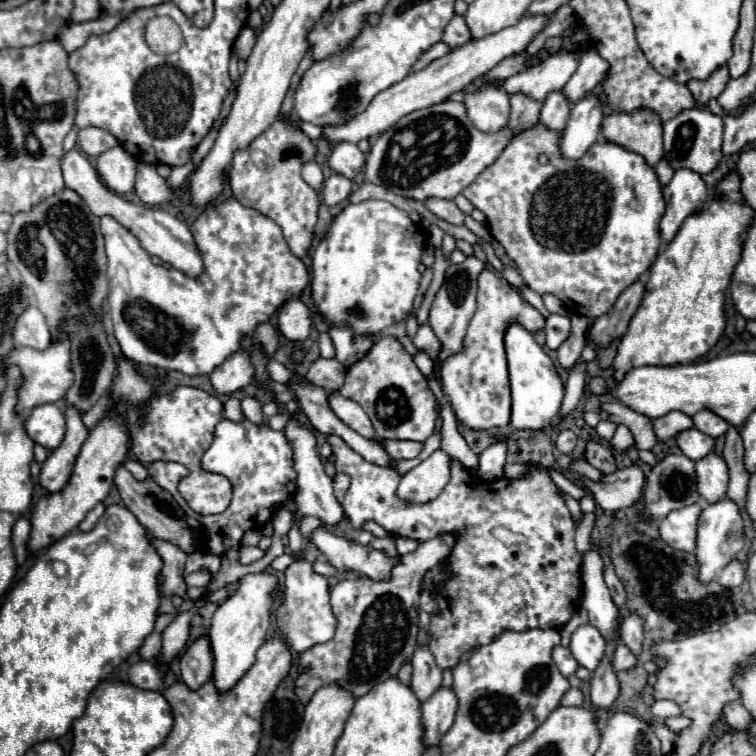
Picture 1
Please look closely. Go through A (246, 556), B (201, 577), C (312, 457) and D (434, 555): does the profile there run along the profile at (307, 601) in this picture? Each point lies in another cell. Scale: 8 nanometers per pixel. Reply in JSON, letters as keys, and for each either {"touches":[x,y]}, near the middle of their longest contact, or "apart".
{"A":"apart","B":"apart","C":{"touches":[321,520]},"D":{"touches":[335,629]}}

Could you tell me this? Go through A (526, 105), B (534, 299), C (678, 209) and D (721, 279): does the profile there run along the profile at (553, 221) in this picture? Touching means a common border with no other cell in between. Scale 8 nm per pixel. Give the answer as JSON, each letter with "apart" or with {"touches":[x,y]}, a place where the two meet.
{"A":{"touches":[527,129]},"B":{"touches":[534,290]},"C":{"touches":[660,216]},"D":{"touches":[655,256]}}

